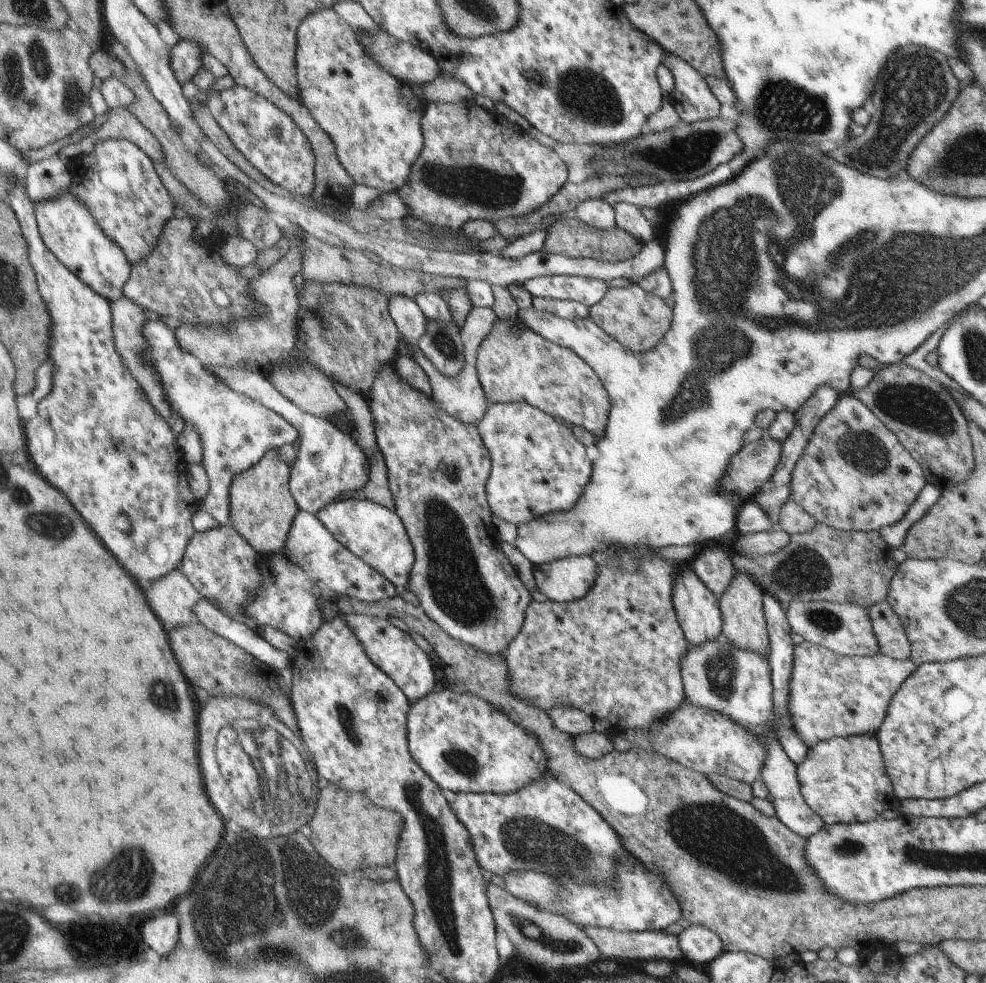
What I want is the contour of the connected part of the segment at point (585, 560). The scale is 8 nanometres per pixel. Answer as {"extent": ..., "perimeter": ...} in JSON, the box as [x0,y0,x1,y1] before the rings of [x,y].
{"extent":[533,555,598,603],"perimeter":[[[590,555],[566,557],[548,565],[533,568],[535,581],[542,594],[550,601],[569,603],[584,598],[594,580],[598,565]]]}

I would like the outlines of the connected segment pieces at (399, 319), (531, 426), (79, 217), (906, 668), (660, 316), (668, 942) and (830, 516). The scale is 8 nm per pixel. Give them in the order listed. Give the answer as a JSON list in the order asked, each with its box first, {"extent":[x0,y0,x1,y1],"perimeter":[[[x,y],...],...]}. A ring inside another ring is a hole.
[{"extent":[389,294,426,343],"perimeter":[[[394,294],[389,299],[389,313],[396,323],[400,336],[416,343],[426,334],[426,316],[415,298]]]},{"extent":[477,401,593,526],"perimeter":[[[516,401],[491,403],[484,418],[478,422],[477,429],[491,458],[491,471],[487,480],[490,508],[498,518],[516,526],[576,506],[584,486],[593,478],[593,456],[589,449],[574,436],[571,428],[531,404]]]},{"extent":[36,190,133,305],"perimeter":[[[71,190],[59,199],[36,203],[37,221],[46,244],[77,274],[88,286],[102,294],[114,305],[124,297],[124,290],[132,278],[133,265],[128,252],[112,240],[100,226],[100,218],[94,216],[84,200],[80,200]]]},{"extent":[788,641,917,748],"perimeter":[[[808,641],[794,646],[793,653],[788,712],[792,726],[809,748],[831,738],[875,734],[888,716],[892,698],[917,670],[911,659],[894,659],[882,653],[849,657]]]},{"extent":[589,283,673,352],"perimeter":[[[640,283],[609,288],[600,302],[589,308],[589,317],[618,342],[634,352],[646,352],[664,340],[673,320],[673,310],[663,298],[646,292]]]},{"extent":[582,927,683,963],"perimeter":[[[584,927],[582,930],[598,947],[603,958],[616,960],[652,960],[679,963],[683,960],[677,938],[662,931],[616,932],[606,927]]]},{"extent":[789,393,927,531],"perimeter":[[[848,393],[838,397],[836,406],[816,426],[808,446],[792,469],[789,485],[792,500],[813,515],[818,523],[836,530],[879,531],[901,521],[926,484],[927,472],[906,450],[900,438],[861,399]]]}]

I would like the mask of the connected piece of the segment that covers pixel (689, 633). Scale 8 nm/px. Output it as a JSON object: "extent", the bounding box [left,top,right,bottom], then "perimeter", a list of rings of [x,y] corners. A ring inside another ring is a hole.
{"extent":[674,564,724,646],"perimeter":[[[684,564],[687,568],[682,568],[676,572],[674,580],[674,610],[677,611],[678,622],[681,623],[682,630],[685,631],[686,639],[690,645],[704,646],[706,642],[714,642],[720,634],[724,632],[722,626],[722,612],[720,612],[719,600],[714,596],[713,591],[702,582],[701,578],[692,569],[691,564]]]}

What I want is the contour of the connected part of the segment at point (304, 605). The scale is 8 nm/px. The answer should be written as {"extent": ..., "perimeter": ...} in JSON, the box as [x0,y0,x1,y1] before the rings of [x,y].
{"extent":[248,511,397,644],"perimeter":[[[301,511],[297,516],[285,549],[272,553],[272,558],[266,558],[263,573],[265,588],[249,607],[248,624],[253,629],[272,626],[287,633],[299,644],[312,641],[325,625],[319,603],[322,599],[338,603],[342,597],[352,597],[371,603],[396,596],[397,586],[393,582],[352,554],[317,514],[308,511]]]}

